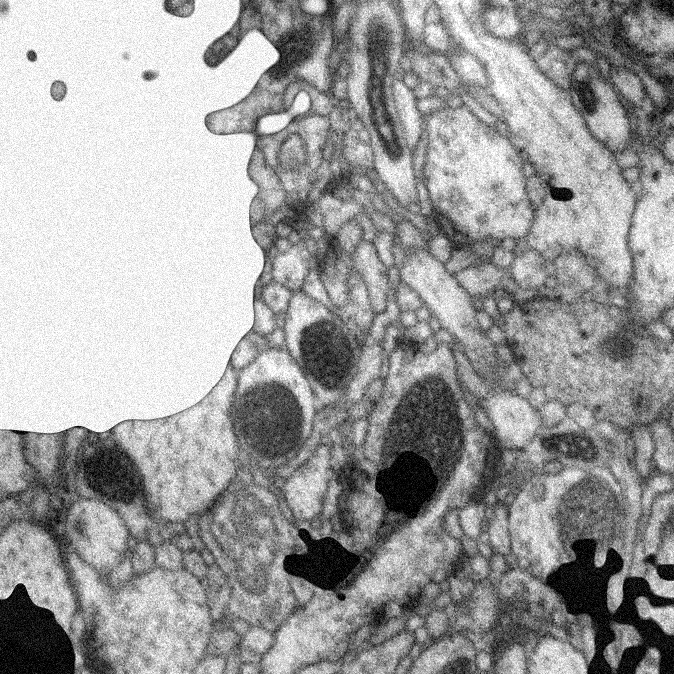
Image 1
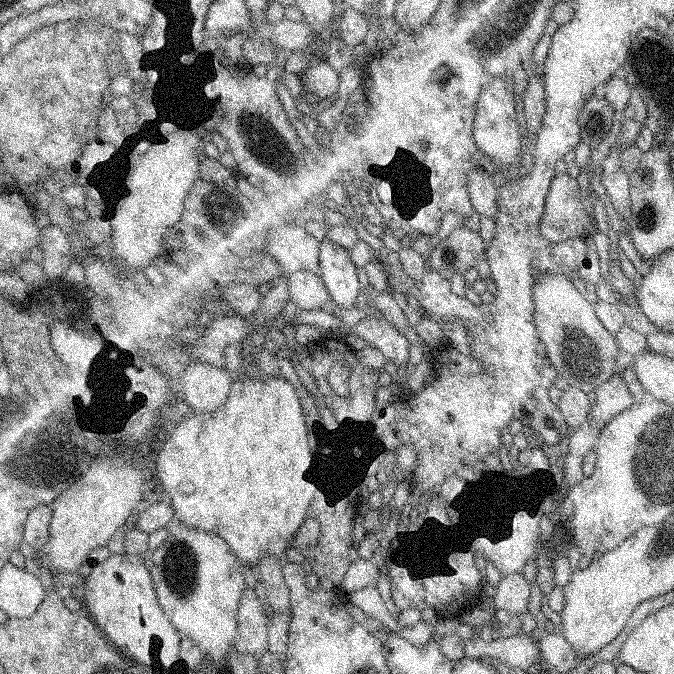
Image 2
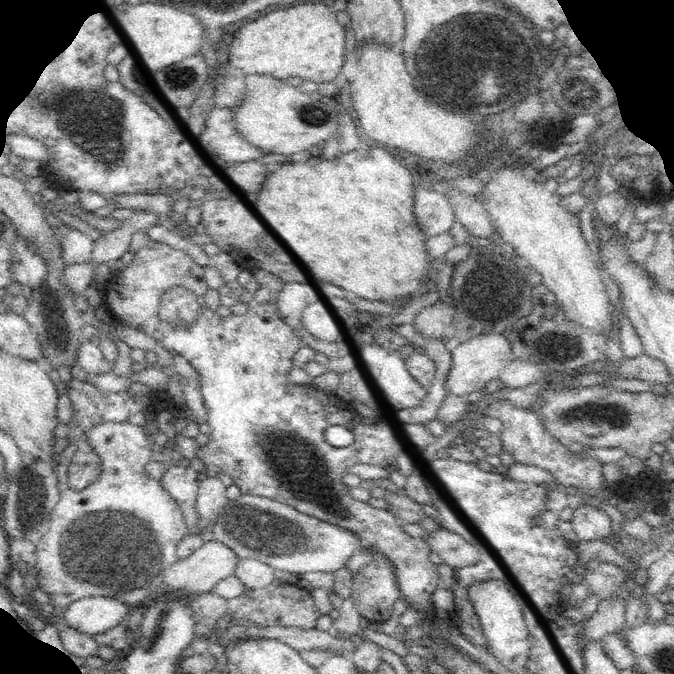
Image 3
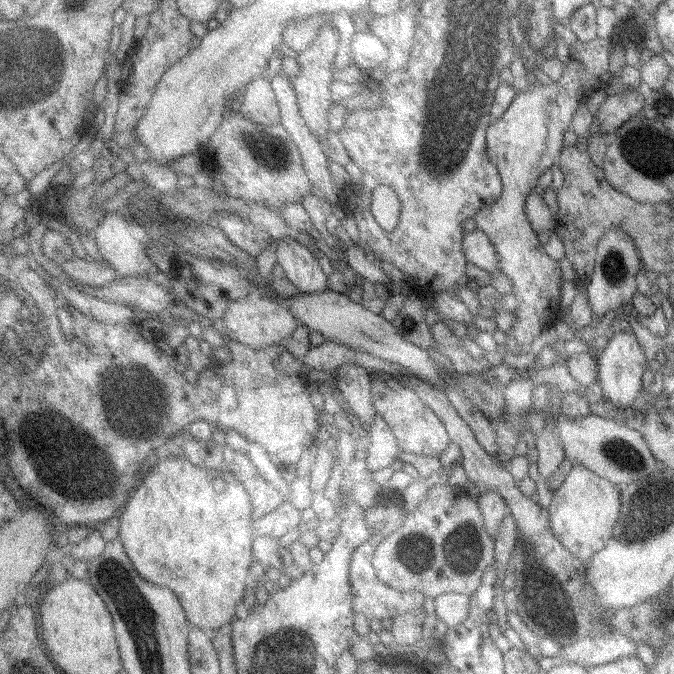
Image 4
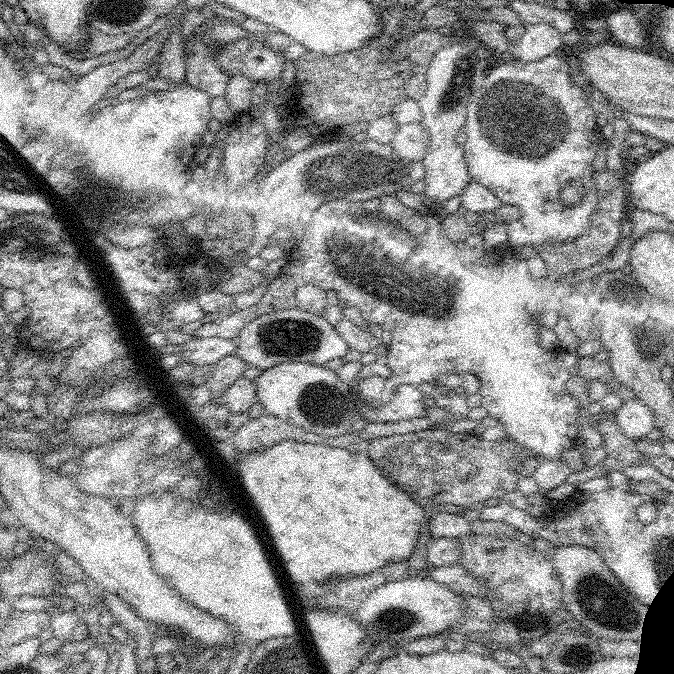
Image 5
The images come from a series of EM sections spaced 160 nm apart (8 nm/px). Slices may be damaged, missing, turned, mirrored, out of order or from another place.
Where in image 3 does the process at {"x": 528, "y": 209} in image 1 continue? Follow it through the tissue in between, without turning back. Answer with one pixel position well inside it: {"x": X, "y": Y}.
{"x": 498, "y": 615}

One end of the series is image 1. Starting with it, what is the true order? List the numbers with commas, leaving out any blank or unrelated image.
1, 5, 3, 2, 4

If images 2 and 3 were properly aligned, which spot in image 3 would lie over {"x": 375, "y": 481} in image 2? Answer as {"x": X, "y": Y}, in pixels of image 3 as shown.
{"x": 248, "y": 283}

